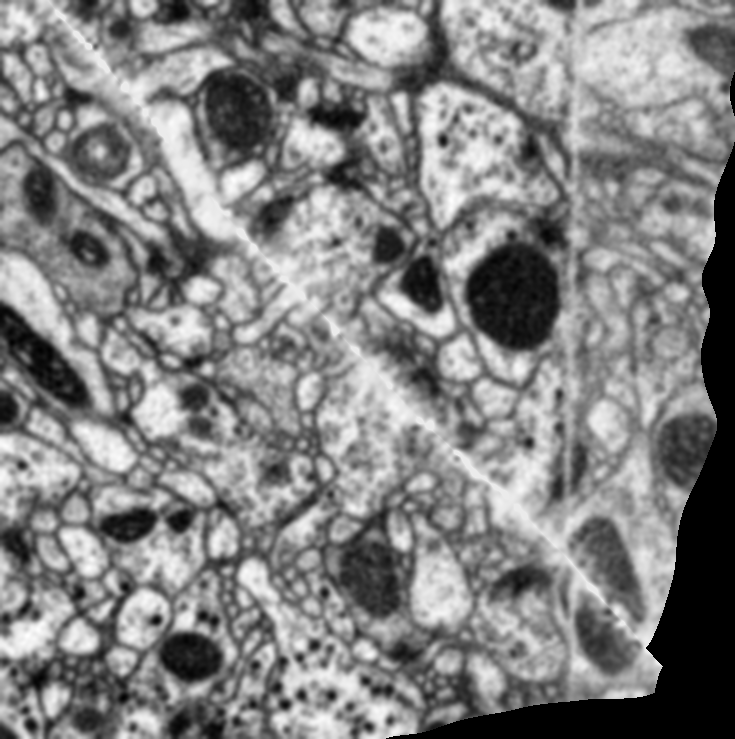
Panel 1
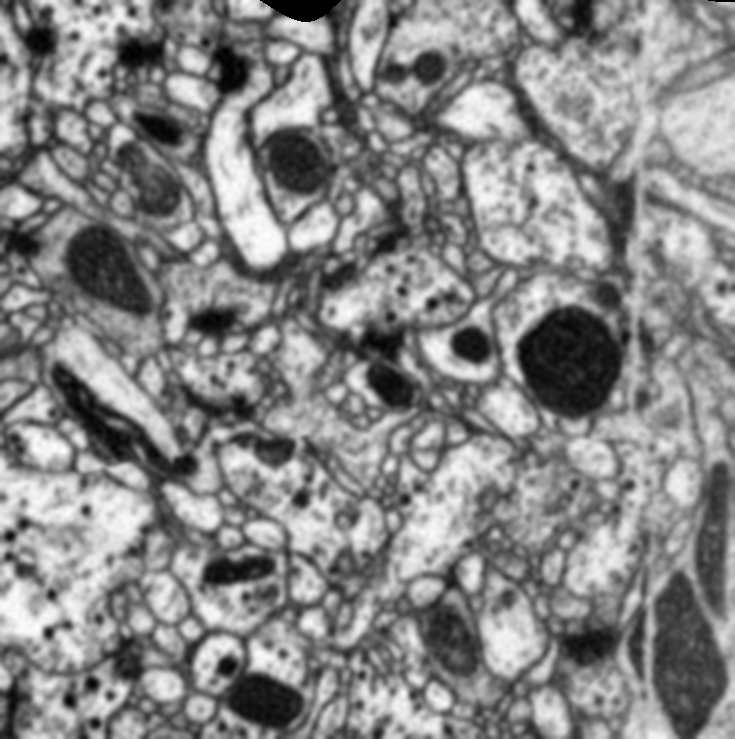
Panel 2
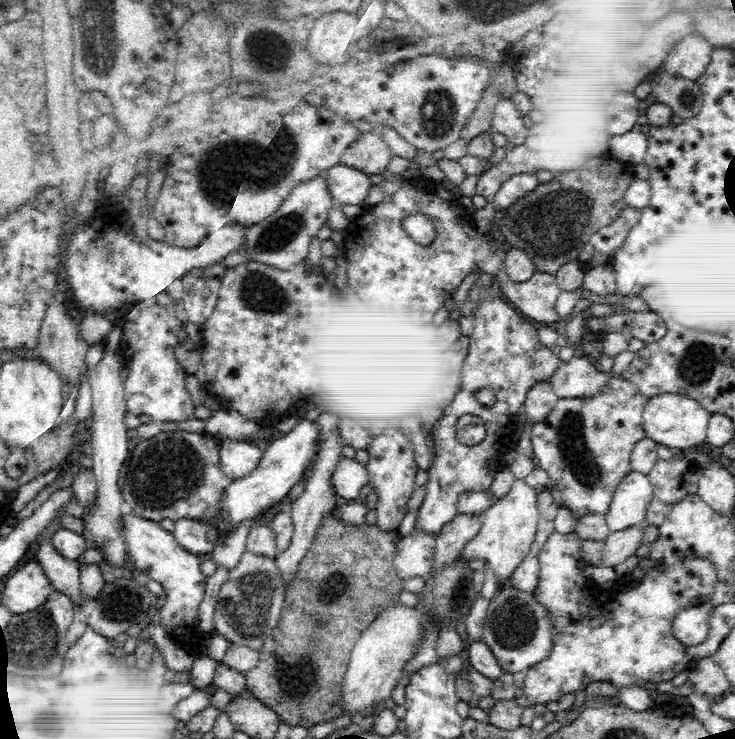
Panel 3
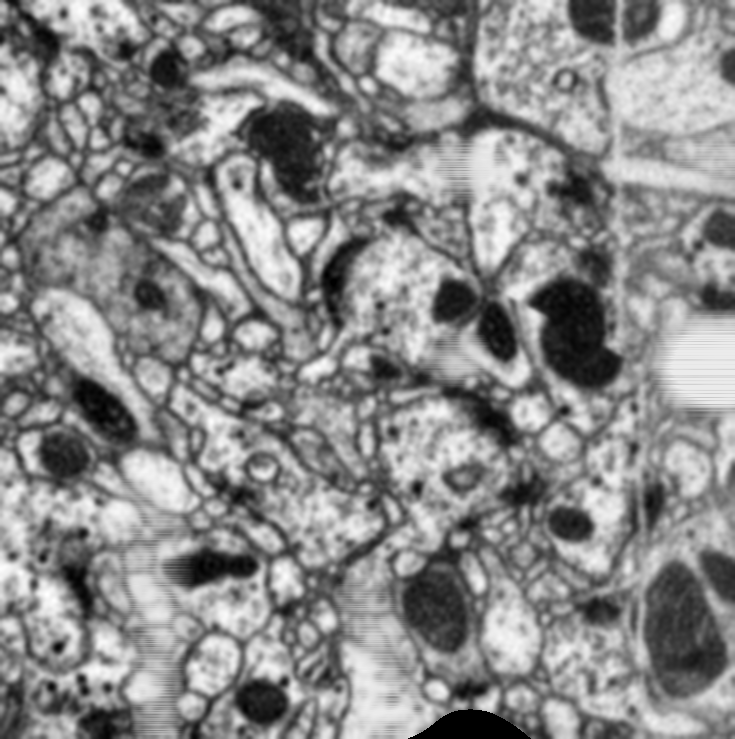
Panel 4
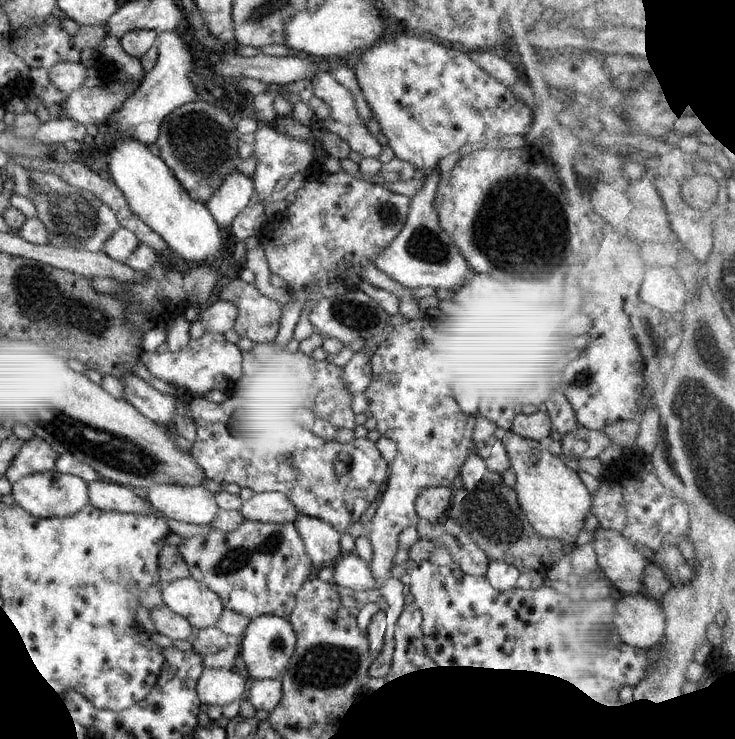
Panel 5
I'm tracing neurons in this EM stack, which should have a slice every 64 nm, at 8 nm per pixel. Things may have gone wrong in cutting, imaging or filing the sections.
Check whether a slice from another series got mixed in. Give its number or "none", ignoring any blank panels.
none

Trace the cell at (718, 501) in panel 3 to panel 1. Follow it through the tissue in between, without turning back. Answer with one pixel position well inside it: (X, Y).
(81, 638)

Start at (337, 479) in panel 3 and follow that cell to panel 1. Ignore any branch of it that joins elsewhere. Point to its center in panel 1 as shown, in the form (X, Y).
(199, 289)

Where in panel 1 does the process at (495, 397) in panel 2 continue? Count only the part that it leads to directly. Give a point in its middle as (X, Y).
(457, 358)

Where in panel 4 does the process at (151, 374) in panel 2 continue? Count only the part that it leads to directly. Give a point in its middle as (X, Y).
(323, 525)

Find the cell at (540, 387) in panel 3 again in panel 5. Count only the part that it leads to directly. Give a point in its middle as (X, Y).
(274, 507)

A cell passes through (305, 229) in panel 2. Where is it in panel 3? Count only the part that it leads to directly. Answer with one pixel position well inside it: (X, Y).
(237, 458)

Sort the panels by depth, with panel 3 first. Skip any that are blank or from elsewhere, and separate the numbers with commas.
3, 4, 1, 5, 2

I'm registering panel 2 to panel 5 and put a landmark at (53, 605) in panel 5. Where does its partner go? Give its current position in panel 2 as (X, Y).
(30, 552)

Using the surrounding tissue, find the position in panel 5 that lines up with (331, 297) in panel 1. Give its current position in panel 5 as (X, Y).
(353, 285)

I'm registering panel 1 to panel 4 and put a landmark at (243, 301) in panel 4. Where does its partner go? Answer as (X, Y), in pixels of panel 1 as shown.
(183, 257)

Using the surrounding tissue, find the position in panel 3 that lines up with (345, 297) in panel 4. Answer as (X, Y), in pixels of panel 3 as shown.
(283, 397)

